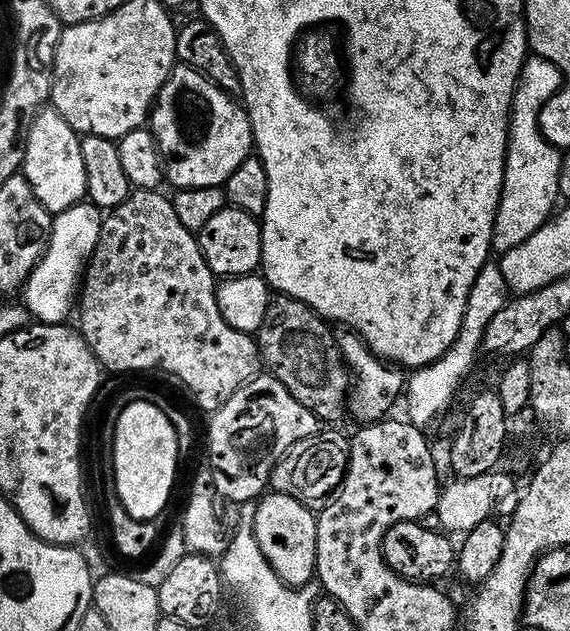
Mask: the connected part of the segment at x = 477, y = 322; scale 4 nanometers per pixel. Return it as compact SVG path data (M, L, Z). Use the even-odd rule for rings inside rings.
M490 261L475 277L475 285L471 289L471 297L467 301L467 313L463 317L463 325L459 329L459 337L449 347L448 353L439 361L435 361L426 367L416 368L409 379L409 388L405 391L405 403L409 406L408 422L415 427L429 429L440 415L449 411L457 390L465 383L465 378L473 371L477 363L477 354L480 356L485 341L485 331L499 317L499 313L505 307L511 292L507 281L503 277L500 266Z

